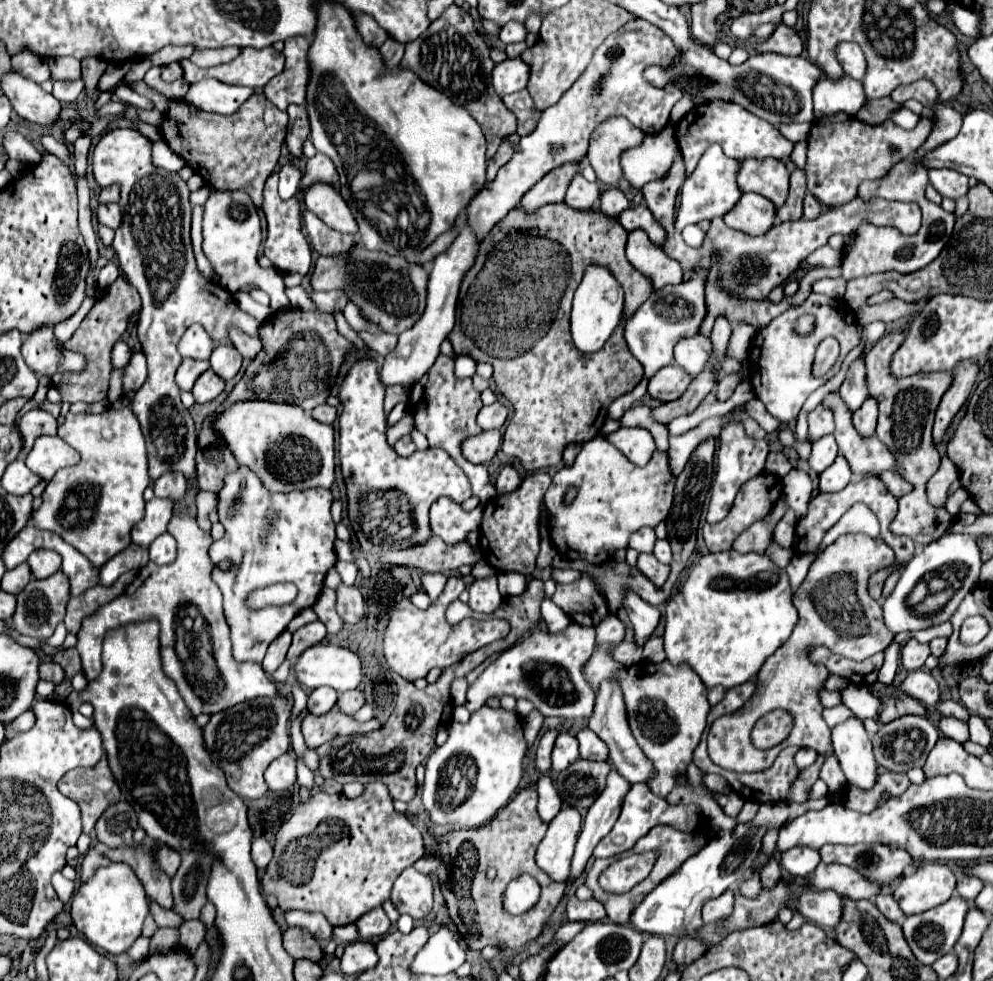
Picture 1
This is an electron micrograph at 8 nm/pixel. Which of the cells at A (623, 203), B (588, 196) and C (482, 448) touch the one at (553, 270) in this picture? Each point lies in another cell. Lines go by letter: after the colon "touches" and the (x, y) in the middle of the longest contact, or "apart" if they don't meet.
A: touches (604, 213)
B: touches (576, 208)
C: touches (501, 444)

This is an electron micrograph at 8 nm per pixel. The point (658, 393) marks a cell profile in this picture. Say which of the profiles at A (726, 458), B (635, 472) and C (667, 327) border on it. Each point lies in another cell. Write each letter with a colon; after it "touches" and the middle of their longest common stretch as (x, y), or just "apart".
A: apart
B: apart
C: touches (660, 369)

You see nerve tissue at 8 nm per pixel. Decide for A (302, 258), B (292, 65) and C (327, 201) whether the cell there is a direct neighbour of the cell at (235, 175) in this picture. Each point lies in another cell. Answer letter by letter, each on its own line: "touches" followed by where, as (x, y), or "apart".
A: touches (262, 193)
B: touches (272, 103)
C: apart

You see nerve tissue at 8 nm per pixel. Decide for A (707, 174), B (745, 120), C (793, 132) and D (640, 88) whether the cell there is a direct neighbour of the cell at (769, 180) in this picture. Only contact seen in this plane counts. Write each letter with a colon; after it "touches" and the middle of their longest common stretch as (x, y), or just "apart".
A: touches (735, 178)
B: touches (765, 158)
C: apart
D: apart

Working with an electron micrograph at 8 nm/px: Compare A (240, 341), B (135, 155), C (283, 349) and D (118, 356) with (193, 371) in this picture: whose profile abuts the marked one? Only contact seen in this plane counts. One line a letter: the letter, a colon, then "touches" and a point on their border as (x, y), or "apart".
A: apart
B: touches (175, 375)
C: apart
D: apart

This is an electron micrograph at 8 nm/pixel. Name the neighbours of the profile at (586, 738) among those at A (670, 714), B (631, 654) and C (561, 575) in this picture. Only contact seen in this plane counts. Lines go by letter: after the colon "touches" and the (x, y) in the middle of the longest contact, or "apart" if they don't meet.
A: apart
B: apart
C: apart

